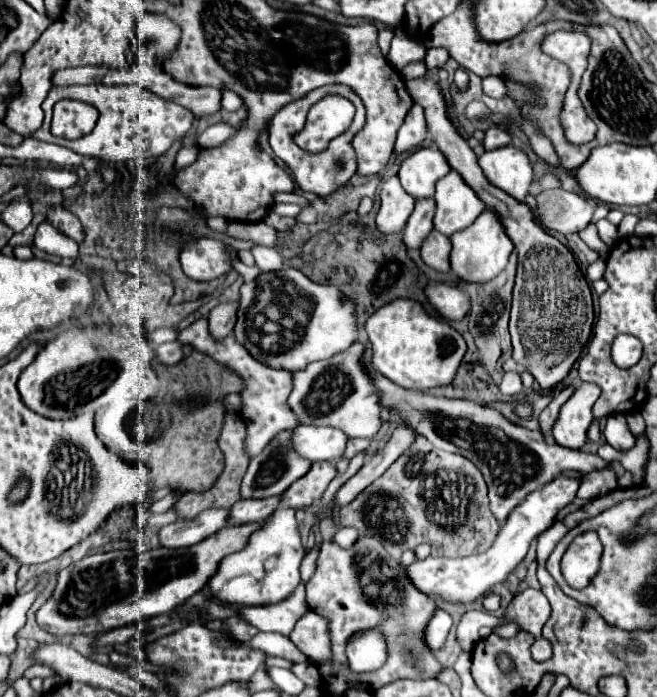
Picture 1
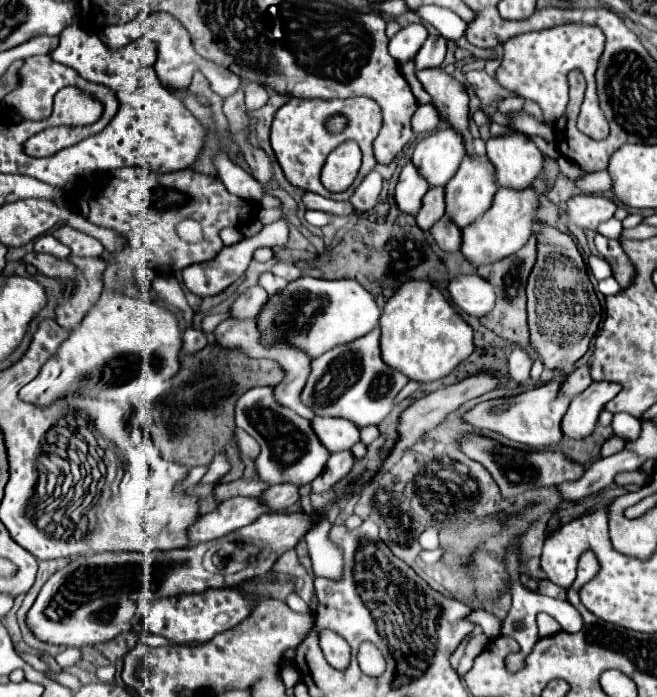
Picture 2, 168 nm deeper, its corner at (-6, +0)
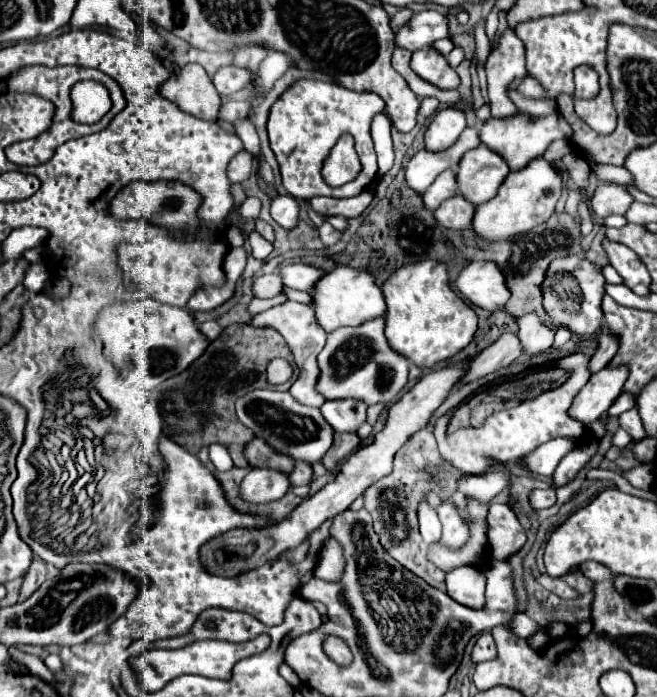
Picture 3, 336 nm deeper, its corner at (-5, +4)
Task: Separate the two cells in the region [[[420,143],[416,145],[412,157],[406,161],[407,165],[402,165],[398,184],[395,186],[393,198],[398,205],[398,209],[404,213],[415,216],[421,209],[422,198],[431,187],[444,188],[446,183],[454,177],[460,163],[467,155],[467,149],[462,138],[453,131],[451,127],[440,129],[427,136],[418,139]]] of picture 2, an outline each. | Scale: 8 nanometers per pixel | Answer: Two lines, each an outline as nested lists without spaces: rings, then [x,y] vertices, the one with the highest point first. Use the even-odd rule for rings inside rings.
[[[448,127],[420,137],[418,141],[409,161],[429,188],[444,188],[467,155],[462,138]]]
[[[409,160],[406,163],[407,165],[402,165],[393,198],[402,213],[415,216],[421,209],[422,198],[428,191],[429,186],[425,179],[418,174],[416,166]]]

